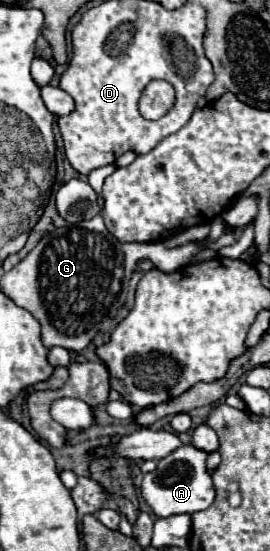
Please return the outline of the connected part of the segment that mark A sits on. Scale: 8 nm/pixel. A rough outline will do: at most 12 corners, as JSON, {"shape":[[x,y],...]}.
{"shape":[[180,446],[144,474],[140,496],[158,518],[214,502],[206,458]]}

